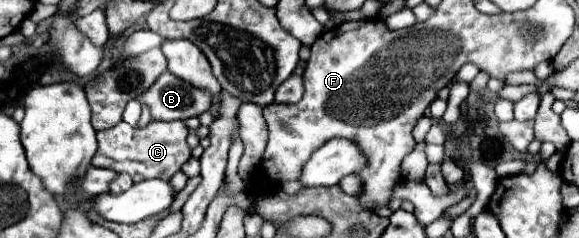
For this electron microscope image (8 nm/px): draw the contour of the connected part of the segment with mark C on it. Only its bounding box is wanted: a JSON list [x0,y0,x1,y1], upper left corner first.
[92,120,190,182]

